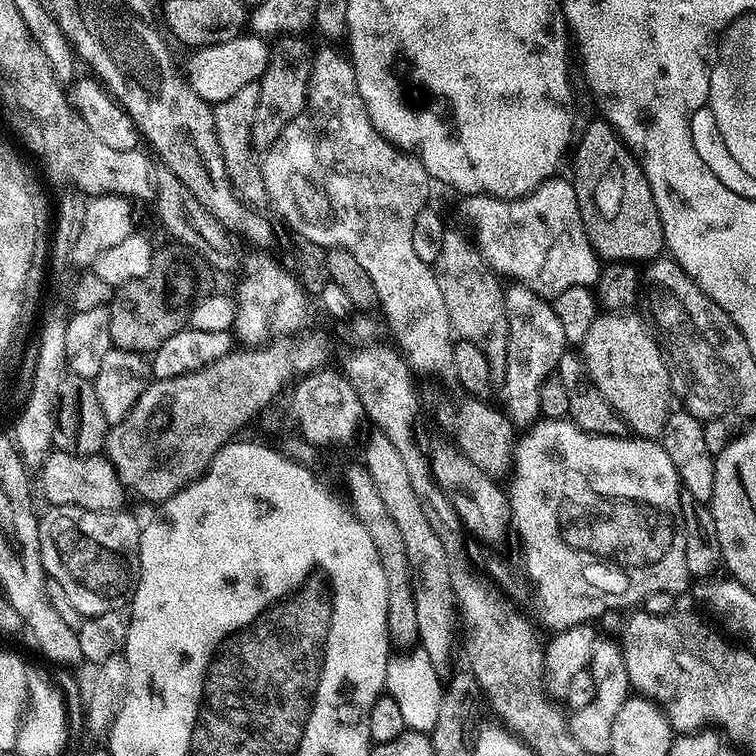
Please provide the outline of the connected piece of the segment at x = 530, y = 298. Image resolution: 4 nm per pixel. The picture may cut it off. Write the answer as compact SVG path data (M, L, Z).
M509 283L504 290L504 301L508 323L508 345L506 370L502 381L505 396L502 408L513 425L530 426L541 415L540 388L555 373L569 343L566 333L562 330L562 322L558 322L558 314L554 314L551 303L534 290L527 288L525 284Z

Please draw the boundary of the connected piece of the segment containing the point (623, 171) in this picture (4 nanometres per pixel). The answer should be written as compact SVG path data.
M603 118L589 120L587 126L579 133L571 156L572 173L570 173L570 179L574 186L574 194L578 198L578 210L582 214L582 222L592 243L592 249L596 251L601 261L641 262L640 260L644 260L643 262L651 262L657 259L665 251L660 211L654 202L650 182L646 178L639 160L628 149L624 139L616 133L616 129Z

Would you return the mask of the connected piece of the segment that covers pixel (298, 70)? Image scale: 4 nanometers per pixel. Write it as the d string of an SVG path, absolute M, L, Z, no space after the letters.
M284 34L277 37L268 53L267 67L260 77L257 109L254 110L254 122L251 123L253 147L265 152L277 140L282 130L305 108L308 100L308 86L312 74L313 48L296 34Z

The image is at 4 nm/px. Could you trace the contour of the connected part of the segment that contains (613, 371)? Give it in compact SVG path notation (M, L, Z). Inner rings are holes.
M608 310L597 315L582 345L584 365L602 398L610 402L637 437L660 438L663 437L668 414L674 408L668 363L664 361L664 353L660 351L649 325L634 313L632 310Z

